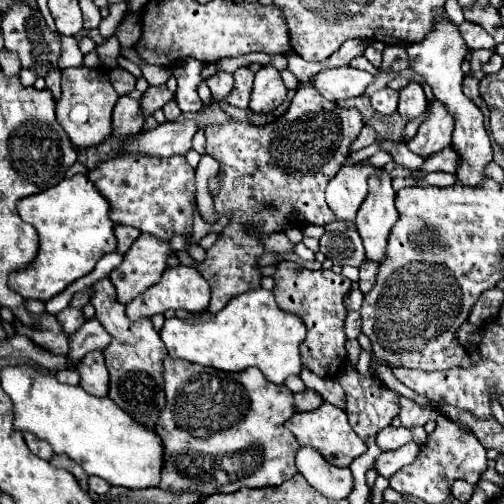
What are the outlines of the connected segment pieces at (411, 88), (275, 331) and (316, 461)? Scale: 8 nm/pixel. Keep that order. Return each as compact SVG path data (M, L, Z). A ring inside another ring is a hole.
M410 81L406 87L400 89L400 105L398 105L400 115L404 115L408 119L414 119L414 117L424 113L426 105L428 103L426 103L426 97L424 97L424 91L422 91L420 83Z
M266 289L246 291L234 297L222 311L214 315L198 315L192 319L166 319L160 339L166 351L174 359L186 359L190 363L214 367L220 371L244 371L246 367L258 367L264 377L276 385L284 383L288 375L298 375L300 343L306 337L306 327L300 317L282 311L276 305L274 293Z
M300 447L296 455L296 467L298 473L328 499L340 501L352 493L354 487L352 471L348 467L344 469L334 467L316 451L312 451L312 447Z

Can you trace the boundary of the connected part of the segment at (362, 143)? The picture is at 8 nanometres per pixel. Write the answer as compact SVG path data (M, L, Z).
M364 127L364 129L360 131L360 135L356 137L356 141L350 145L350 153L368 147L368 145L372 145L374 141L376 141L376 133L374 133L370 127Z

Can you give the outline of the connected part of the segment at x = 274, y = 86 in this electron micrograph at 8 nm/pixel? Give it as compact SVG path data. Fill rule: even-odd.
M266 65L254 77L254 89L248 107L254 113L272 113L284 101L286 93L288 89L280 79L280 73L274 67Z

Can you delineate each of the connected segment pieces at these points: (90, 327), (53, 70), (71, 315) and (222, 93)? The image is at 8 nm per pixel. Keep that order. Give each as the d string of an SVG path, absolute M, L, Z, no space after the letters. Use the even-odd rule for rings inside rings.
M90 319L90 321L84 323L84 327L80 327L80 329L74 333L72 339L68 341L68 345L70 345L68 361L70 361L72 365L76 365L88 351L104 349L108 343L110 343L110 335L106 333L106 329L104 329L98 321Z
M50 67L50 73L46 77L46 87L52 91L54 99L60 97L60 69L58 67Z
M66 307L64 311L60 311L60 313L56 315L56 319L58 319L64 335L72 335L72 333L86 321L86 319L82 317L82 311L76 311L76 309L72 309L72 307Z
M216 73L206 83L208 83L210 91L212 91L212 97L214 99L222 99L222 97L226 97L232 91L234 77L230 73Z

